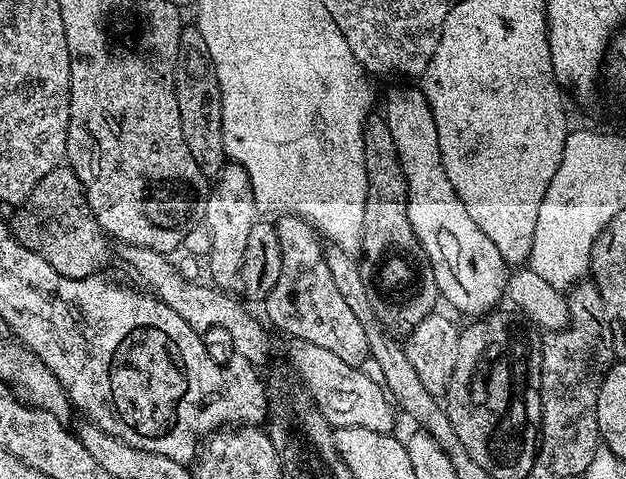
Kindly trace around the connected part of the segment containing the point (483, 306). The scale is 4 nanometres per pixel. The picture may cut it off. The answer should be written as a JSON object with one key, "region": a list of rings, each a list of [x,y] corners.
{"region":[[[398,84],[402,85],[394,85],[386,93],[384,116],[404,171],[408,223],[412,223],[412,231],[416,231],[416,239],[420,239],[430,261],[441,300],[462,313],[485,315],[497,306],[494,304],[498,300],[503,300],[508,280],[507,263],[500,251],[496,251],[496,243],[472,223],[468,207],[464,207],[444,171],[438,128],[428,99],[417,84]]]}

